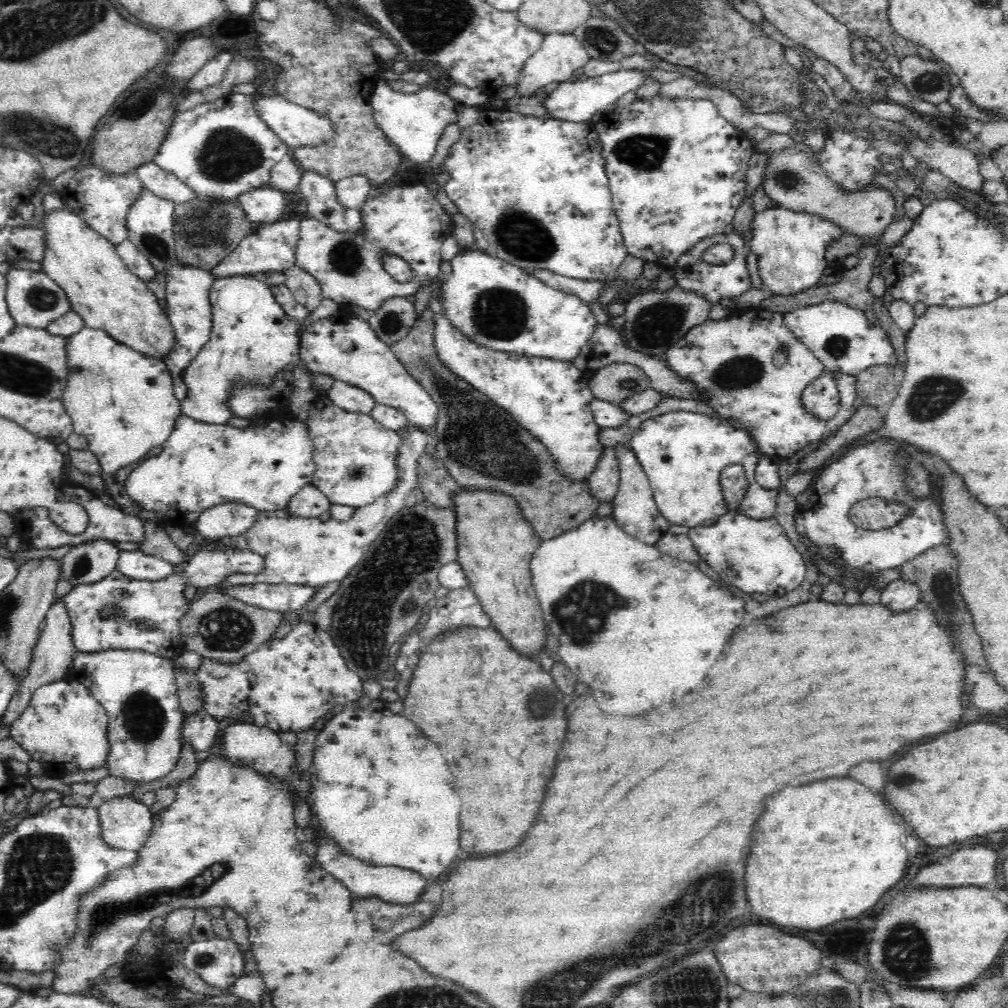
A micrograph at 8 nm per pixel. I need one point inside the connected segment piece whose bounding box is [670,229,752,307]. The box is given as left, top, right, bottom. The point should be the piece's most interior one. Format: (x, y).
(713, 282)

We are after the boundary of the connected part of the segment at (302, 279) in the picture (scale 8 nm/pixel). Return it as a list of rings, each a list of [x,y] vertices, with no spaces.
[[[297,265],[286,272],[285,285],[292,291],[294,299],[312,315],[323,300],[320,283]]]

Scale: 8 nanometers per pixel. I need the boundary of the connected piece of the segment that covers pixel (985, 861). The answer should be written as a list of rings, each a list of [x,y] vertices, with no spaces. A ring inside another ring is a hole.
[[[970,846],[954,852],[948,858],[926,866],[916,876],[914,884],[934,884],[934,886],[986,886],[992,882],[998,871],[996,863],[1000,862],[996,850],[986,846]]]

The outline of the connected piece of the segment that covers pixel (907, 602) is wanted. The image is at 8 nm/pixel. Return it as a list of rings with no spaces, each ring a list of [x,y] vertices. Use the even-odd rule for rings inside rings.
[[[900,578],[893,580],[882,589],[881,598],[890,610],[900,612],[900,610],[914,608],[923,596],[918,584]]]

